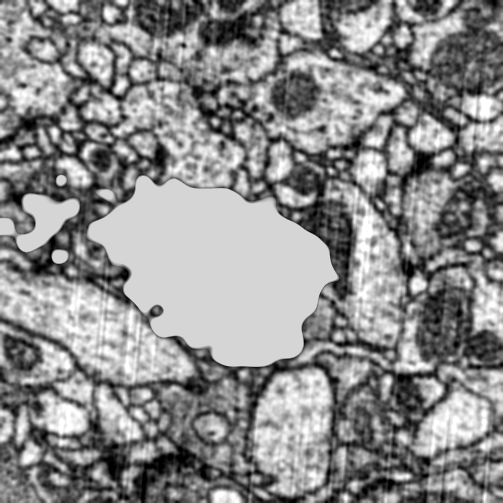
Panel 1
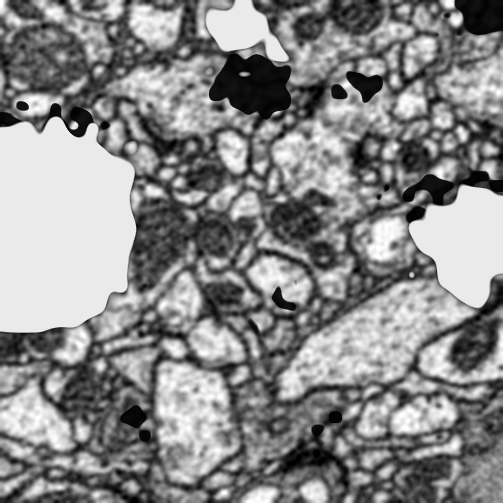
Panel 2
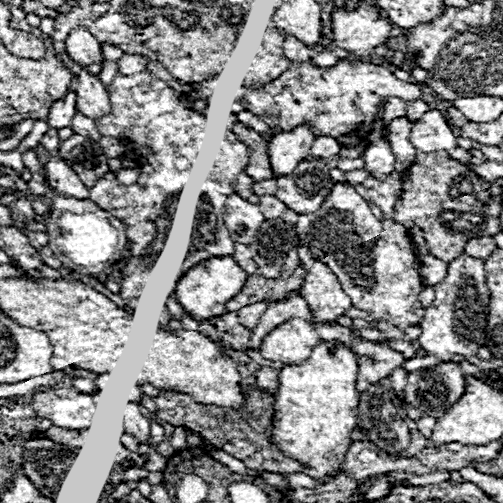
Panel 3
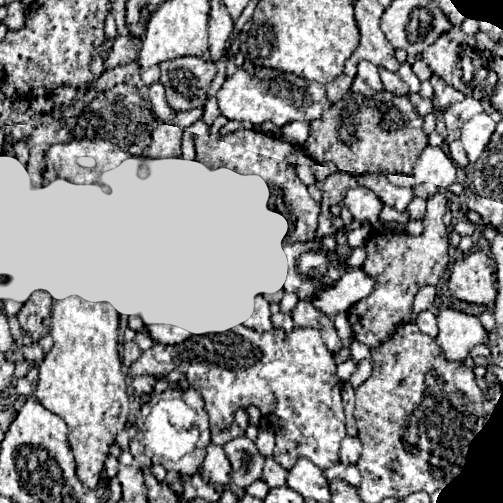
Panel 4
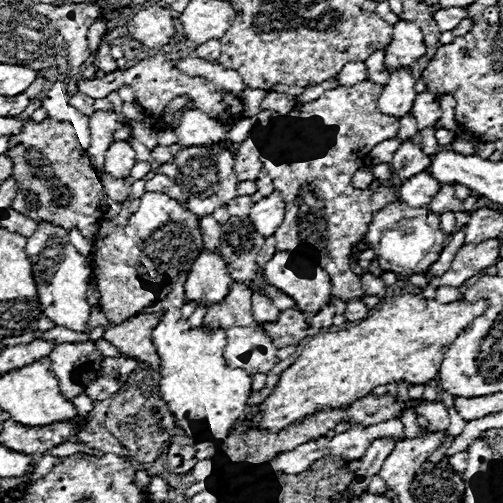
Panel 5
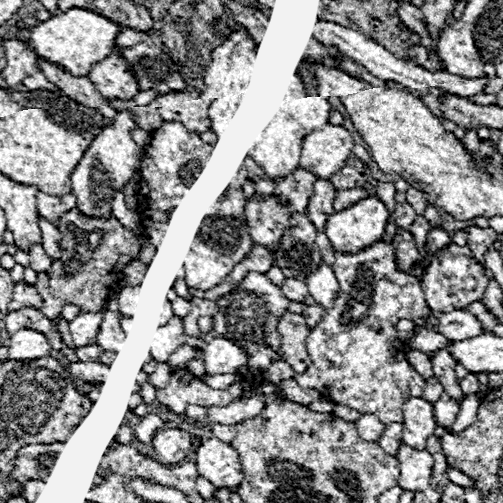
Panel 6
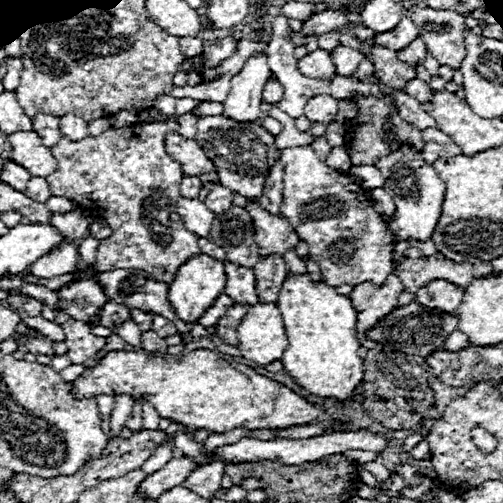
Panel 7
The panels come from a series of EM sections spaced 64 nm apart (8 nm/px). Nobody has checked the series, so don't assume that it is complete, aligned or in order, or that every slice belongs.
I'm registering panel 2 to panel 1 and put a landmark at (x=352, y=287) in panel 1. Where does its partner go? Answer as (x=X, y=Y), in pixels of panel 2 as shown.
(x=136, y=287)

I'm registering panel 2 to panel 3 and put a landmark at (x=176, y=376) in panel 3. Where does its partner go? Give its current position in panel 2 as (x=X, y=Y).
(x=331, y=375)

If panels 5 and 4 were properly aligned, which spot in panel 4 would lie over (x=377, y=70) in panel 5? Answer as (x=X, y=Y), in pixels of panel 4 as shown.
(x=346, y=472)

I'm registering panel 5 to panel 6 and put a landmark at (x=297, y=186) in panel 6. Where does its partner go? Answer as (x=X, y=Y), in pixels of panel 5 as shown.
(x=232, y=303)

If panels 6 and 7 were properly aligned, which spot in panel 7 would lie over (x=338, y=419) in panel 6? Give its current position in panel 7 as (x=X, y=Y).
(x=104, y=119)

